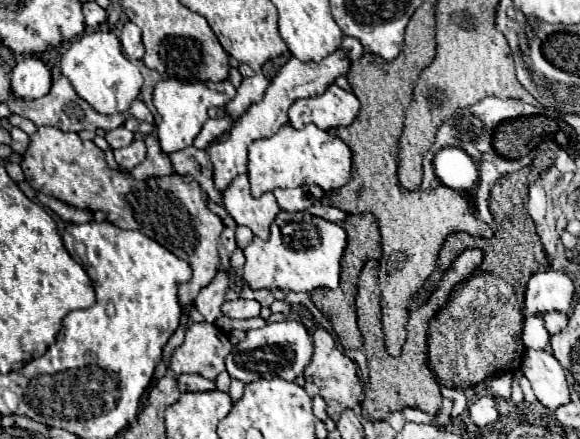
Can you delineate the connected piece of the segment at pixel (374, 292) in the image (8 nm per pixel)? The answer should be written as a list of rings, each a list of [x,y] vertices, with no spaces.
[[[465,250],[445,272],[445,276],[439,282],[439,288],[433,292],[429,302],[421,306],[419,310],[410,312],[405,346],[403,354],[399,358],[391,358],[385,350],[383,330],[381,330],[381,312],[379,306],[373,306],[373,302],[379,302],[379,284],[377,284],[377,272],[379,272],[379,262],[369,260],[359,276],[359,292],[357,292],[357,318],[359,318],[359,330],[363,334],[363,348],[367,352],[367,366],[369,366],[369,390],[365,392],[363,400],[362,415],[372,421],[383,420],[387,414],[403,408],[419,408],[423,412],[435,414],[441,408],[441,386],[435,380],[433,372],[427,366],[427,326],[429,320],[435,316],[437,310],[441,310],[447,304],[449,292],[453,290],[455,284],[467,280],[483,262],[483,252],[481,250]]]

